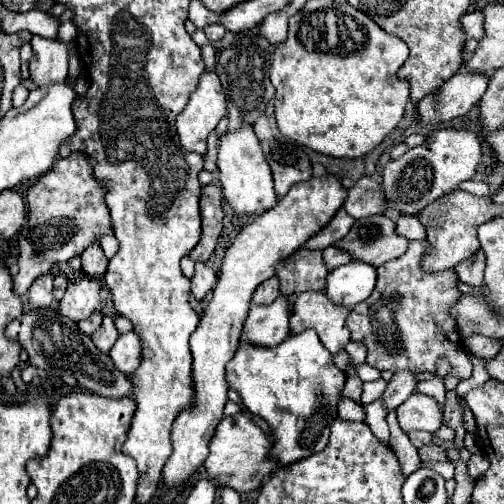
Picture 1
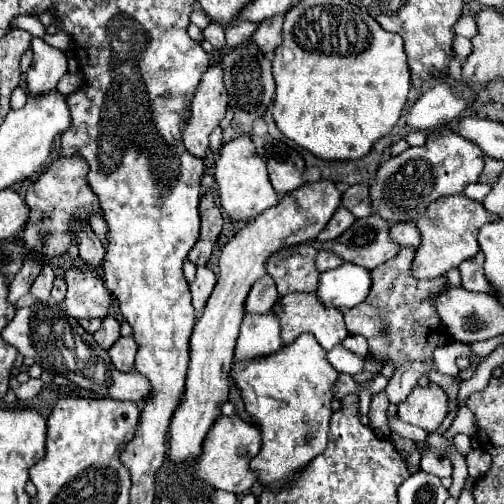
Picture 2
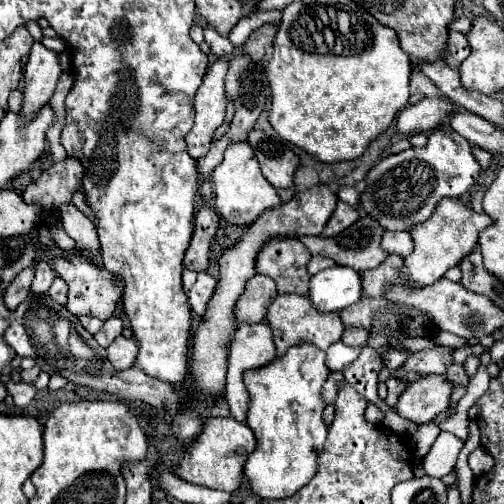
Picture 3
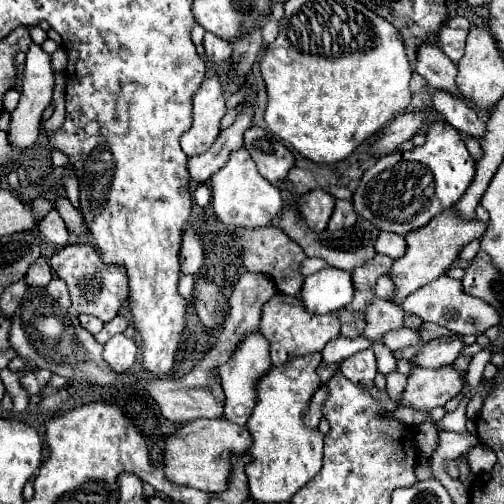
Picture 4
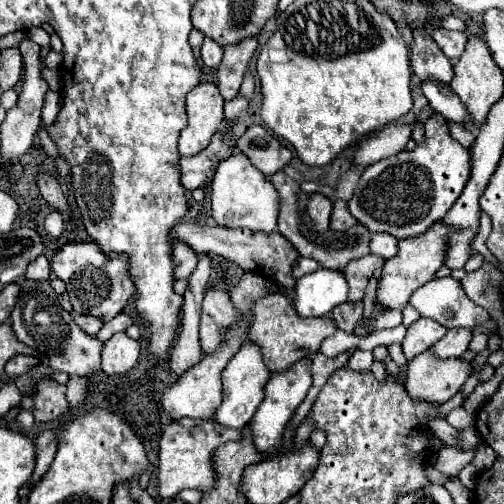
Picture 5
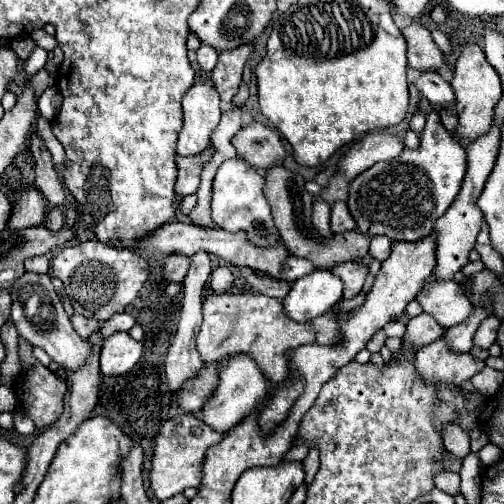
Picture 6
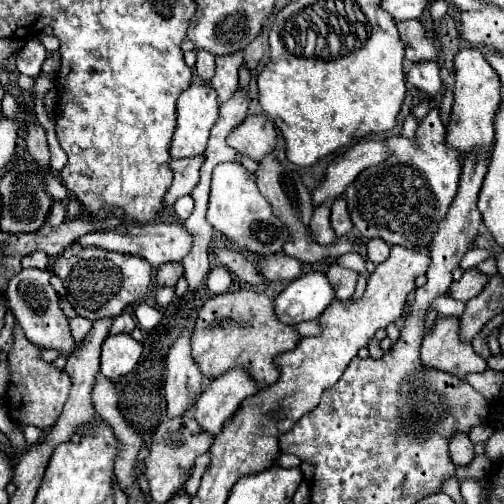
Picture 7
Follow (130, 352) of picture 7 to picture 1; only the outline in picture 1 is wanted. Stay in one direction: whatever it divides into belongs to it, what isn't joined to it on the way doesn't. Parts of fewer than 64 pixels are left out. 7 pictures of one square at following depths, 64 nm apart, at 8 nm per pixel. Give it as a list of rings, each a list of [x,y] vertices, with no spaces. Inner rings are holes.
[[[136,332],[120,334],[110,350],[110,358],[114,366],[126,376],[130,376],[140,366],[140,354],[142,354],[142,340]]]

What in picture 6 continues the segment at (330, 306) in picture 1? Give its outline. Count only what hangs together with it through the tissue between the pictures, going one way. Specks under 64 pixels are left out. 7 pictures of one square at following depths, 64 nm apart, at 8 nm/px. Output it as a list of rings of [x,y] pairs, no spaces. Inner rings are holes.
[[[212,292],[204,300],[204,322],[196,340],[196,348],[204,362],[226,360],[232,354],[248,352],[260,364],[264,376],[270,382],[282,382],[288,376],[288,352],[302,346],[314,344],[316,330],[308,322],[296,322],[284,312],[280,298],[264,294],[230,294]]]

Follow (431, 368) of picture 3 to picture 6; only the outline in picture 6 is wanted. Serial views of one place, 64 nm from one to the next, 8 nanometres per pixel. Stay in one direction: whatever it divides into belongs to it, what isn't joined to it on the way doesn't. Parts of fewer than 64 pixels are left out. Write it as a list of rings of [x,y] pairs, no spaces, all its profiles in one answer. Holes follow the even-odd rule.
[[[476,304],[476,316],[472,316],[472,320],[466,320],[464,324],[458,324],[456,328],[448,328],[448,334],[446,334],[446,346],[448,346],[448,350],[456,352],[456,354],[468,352],[472,348],[472,336],[476,332],[478,324],[486,316],[490,316],[490,312]]]

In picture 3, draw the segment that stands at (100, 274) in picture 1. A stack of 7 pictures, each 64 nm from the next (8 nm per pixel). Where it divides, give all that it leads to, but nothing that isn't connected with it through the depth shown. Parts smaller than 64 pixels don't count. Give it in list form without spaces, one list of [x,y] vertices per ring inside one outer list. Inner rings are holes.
[[[72,204],[62,206],[62,226],[66,234],[76,242],[78,250],[88,256],[100,254],[100,240],[94,224]]]

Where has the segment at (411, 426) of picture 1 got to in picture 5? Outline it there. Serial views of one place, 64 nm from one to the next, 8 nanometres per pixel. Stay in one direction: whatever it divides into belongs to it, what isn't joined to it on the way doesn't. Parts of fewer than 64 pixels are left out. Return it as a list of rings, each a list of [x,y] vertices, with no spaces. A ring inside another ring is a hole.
[[[426,350],[408,362],[404,386],[414,400],[444,404],[464,386],[470,372],[472,366],[468,362],[462,362],[460,358],[432,360]]]

